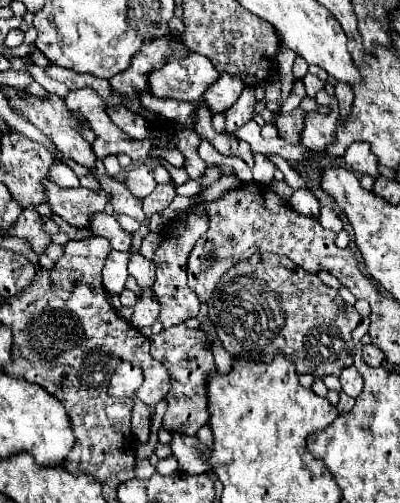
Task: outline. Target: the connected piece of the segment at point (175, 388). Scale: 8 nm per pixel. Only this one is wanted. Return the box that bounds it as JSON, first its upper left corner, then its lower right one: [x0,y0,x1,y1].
[150,325,216,435]

